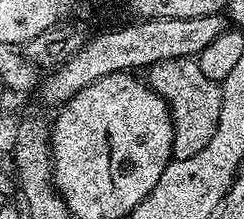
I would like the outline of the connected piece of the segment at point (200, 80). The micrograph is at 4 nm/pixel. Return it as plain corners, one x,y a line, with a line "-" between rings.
193,57
164,59
164,63
156,63
145,70
144,80
162,96
170,112
174,124
173,160
192,159
192,155
204,151
204,147
208,147
209,141
212,140
212,135
216,135
220,123
221,84
208,79
208,75
200,71
197,60

